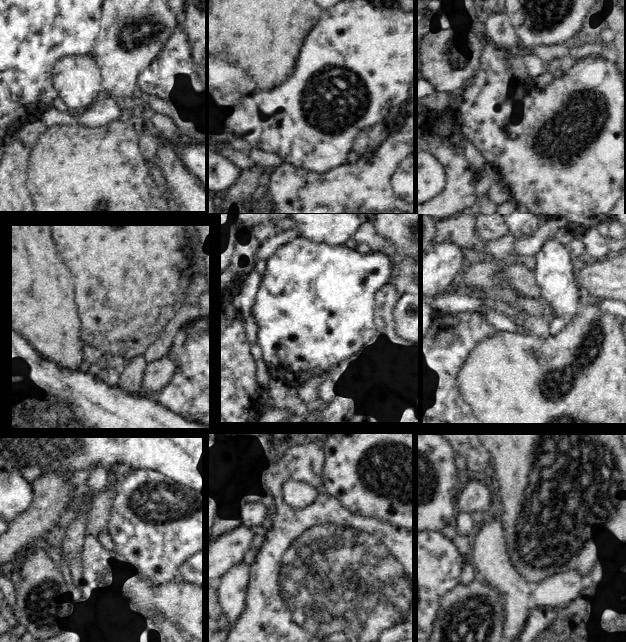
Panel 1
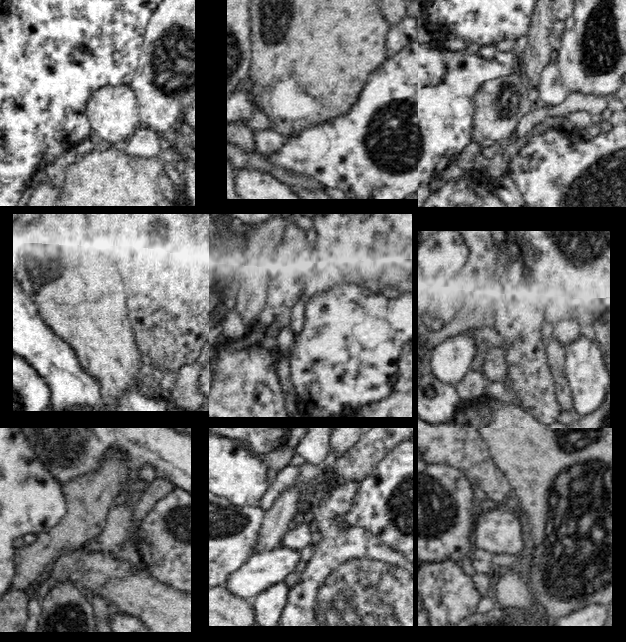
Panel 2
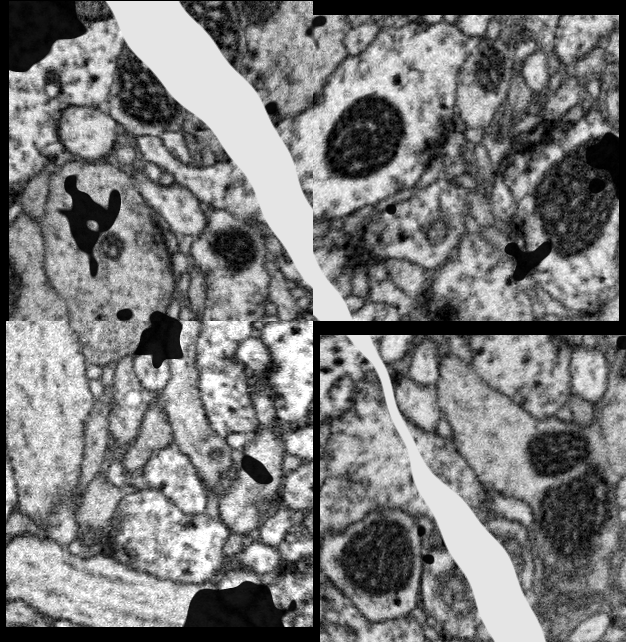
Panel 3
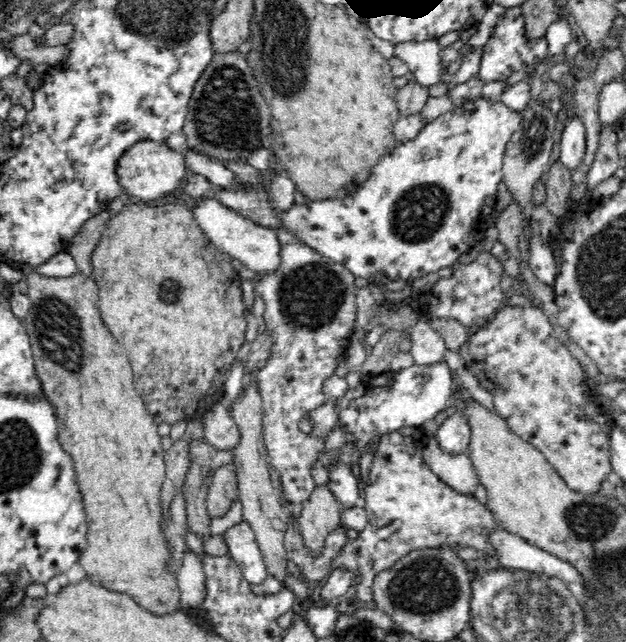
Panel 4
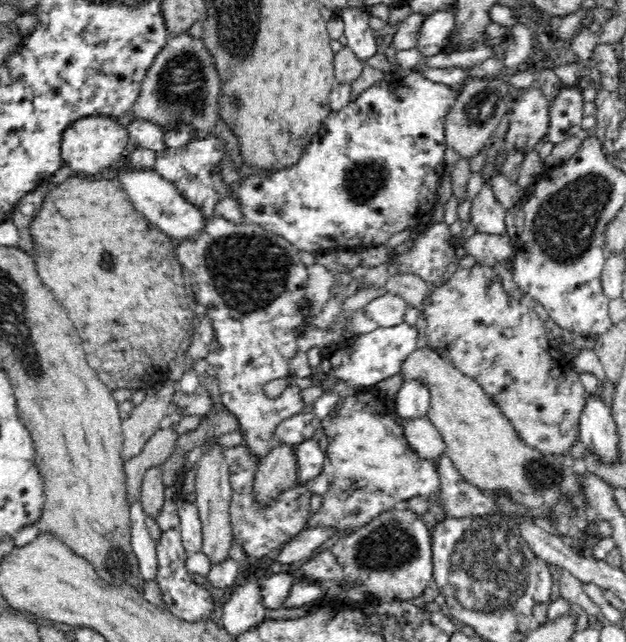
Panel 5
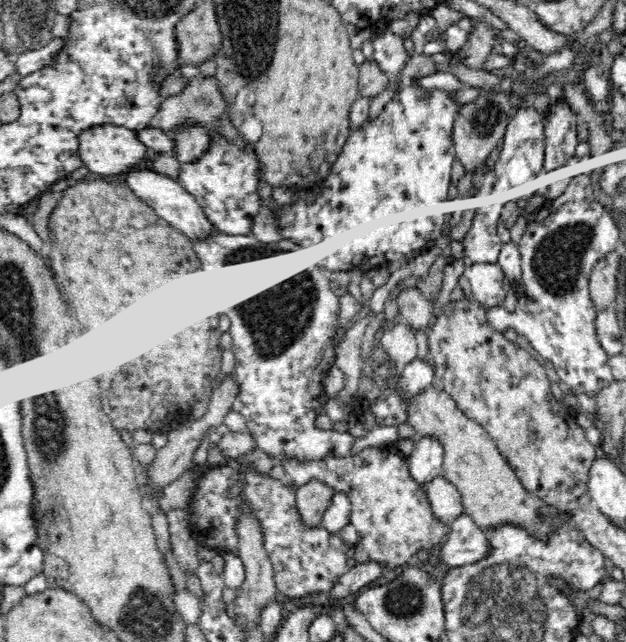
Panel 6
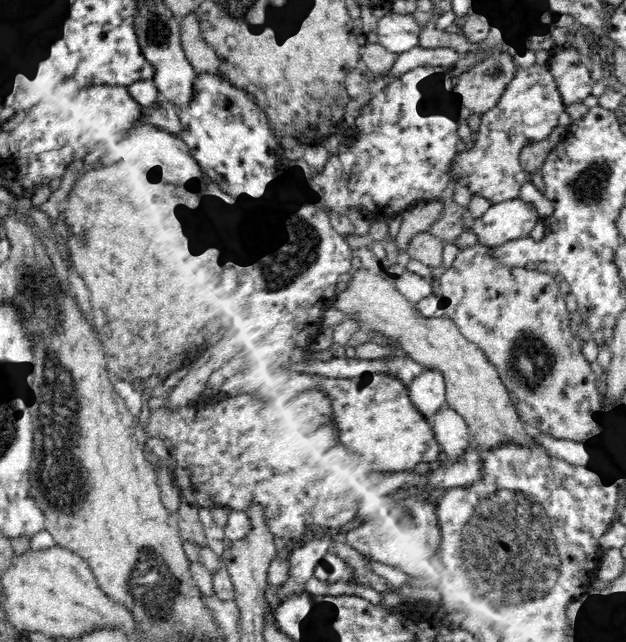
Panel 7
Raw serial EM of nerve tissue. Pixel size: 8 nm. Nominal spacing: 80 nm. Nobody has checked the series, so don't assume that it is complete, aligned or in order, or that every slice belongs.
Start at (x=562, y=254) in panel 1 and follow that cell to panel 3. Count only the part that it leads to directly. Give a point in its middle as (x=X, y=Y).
(x=588, y=366)

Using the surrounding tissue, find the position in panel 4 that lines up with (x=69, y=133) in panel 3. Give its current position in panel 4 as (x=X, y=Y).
(x=132, y=171)

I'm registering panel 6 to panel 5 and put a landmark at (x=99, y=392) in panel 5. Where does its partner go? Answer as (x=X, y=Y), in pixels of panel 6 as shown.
(x=113, y=435)

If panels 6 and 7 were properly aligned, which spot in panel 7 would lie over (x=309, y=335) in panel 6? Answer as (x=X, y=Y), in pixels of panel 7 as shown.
(x=314, y=275)

